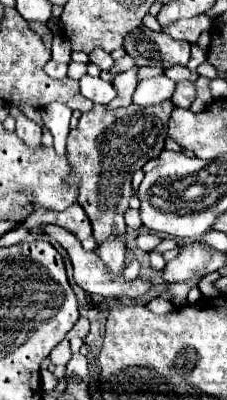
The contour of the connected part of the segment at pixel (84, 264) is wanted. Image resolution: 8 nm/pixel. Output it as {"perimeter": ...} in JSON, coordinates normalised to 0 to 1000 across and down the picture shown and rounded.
{"perimeter":[[[181,565],[181,575],[295,625],[330,670],[330,705],[374,730],[489,740],[489,745],[524,745],[524,740],[612,745],[656,725],[656,705],[621,705],[621,700],[551,705],[533,685],[480,685],[454,650],[419,630],[366,625],[357,605],[313,580],[260,565]]]}

